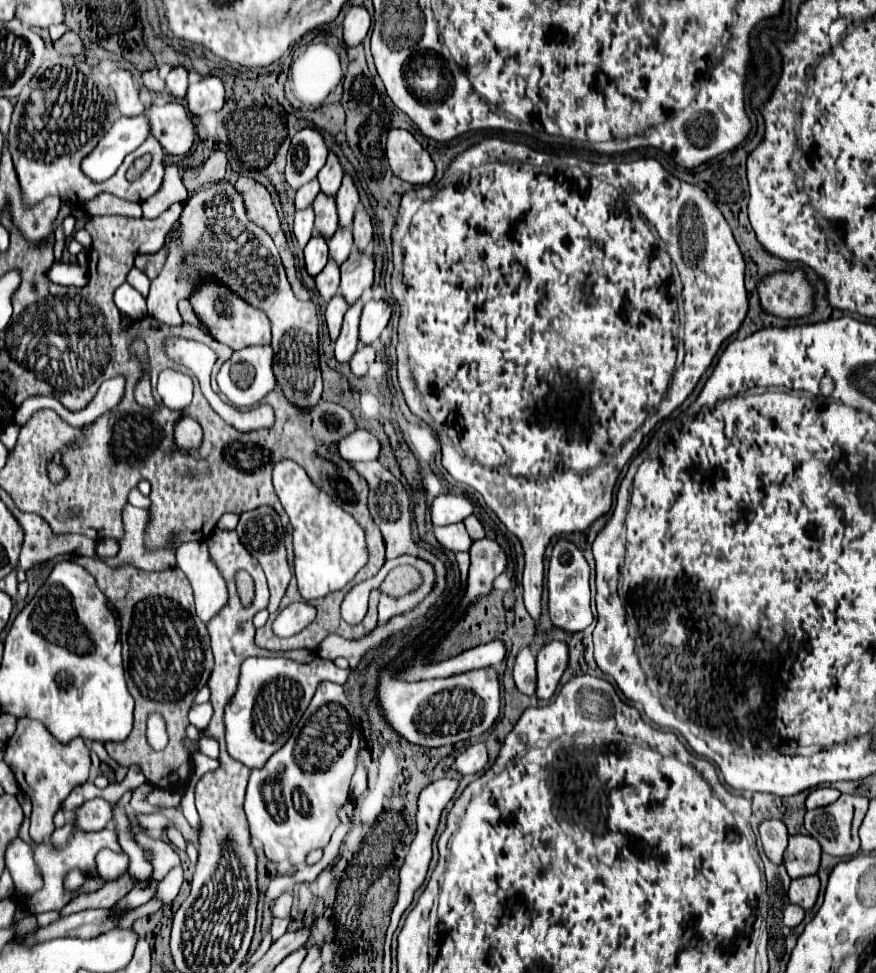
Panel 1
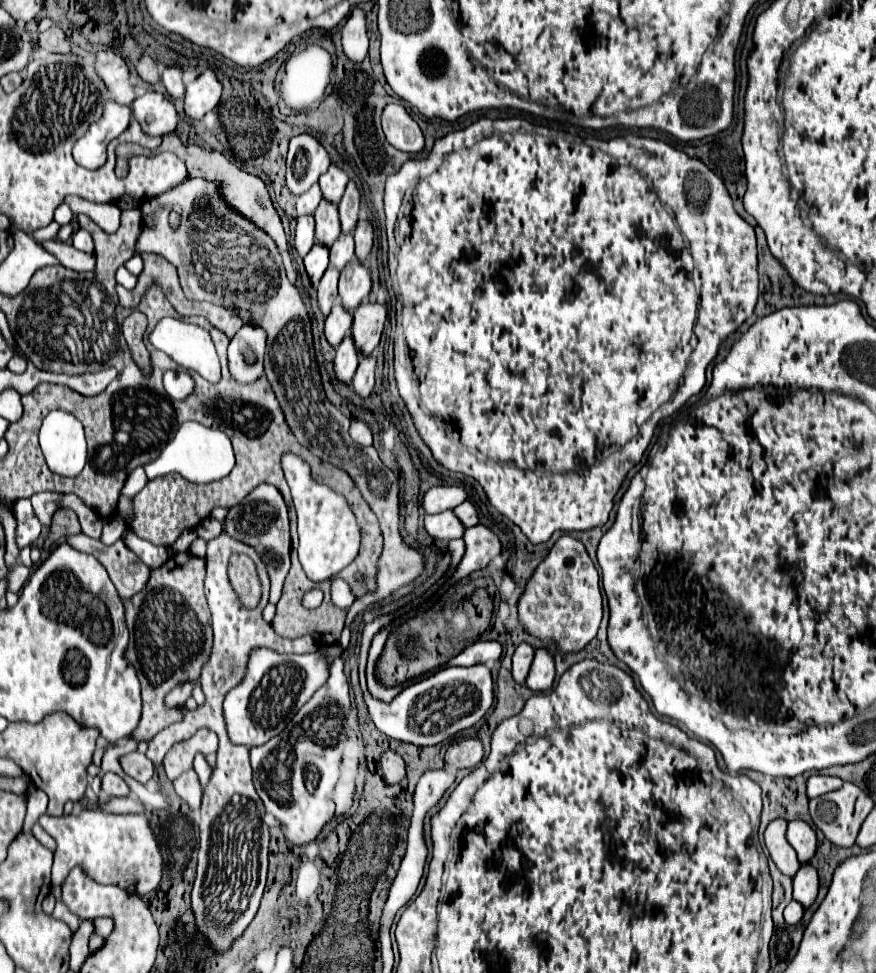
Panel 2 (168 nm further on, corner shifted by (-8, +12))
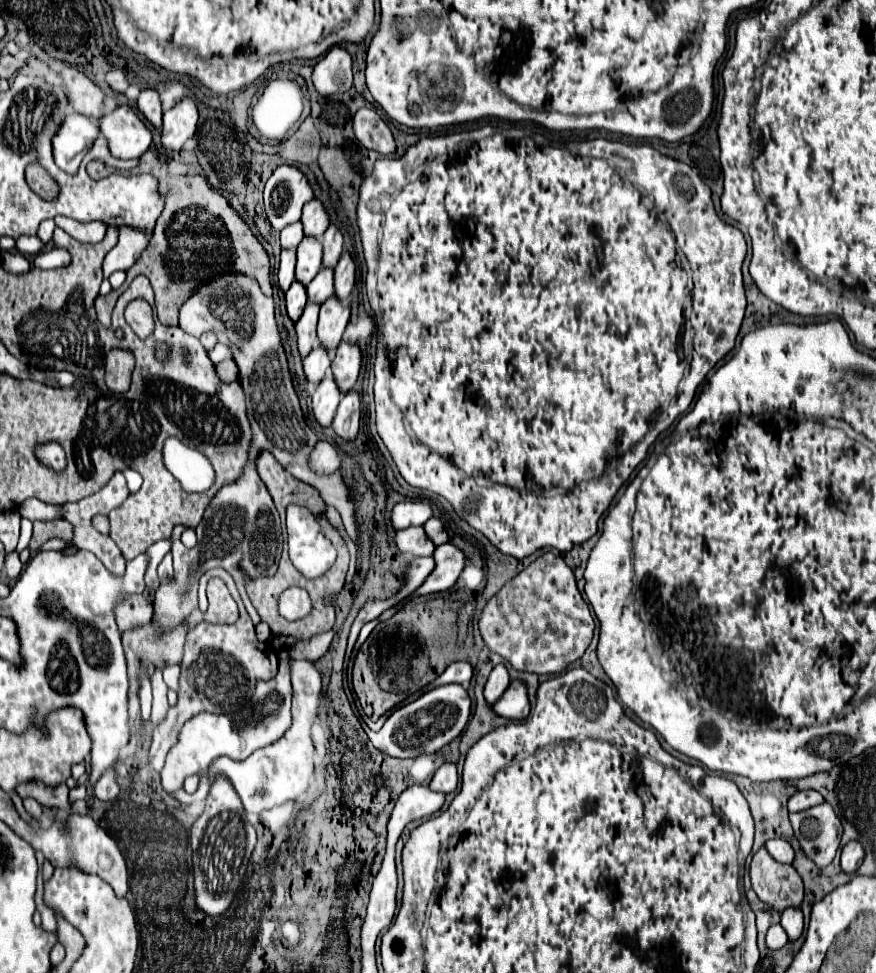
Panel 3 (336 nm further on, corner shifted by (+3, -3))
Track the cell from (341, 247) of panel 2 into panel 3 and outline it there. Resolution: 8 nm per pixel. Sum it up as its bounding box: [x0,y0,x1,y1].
[306,269,334,305]

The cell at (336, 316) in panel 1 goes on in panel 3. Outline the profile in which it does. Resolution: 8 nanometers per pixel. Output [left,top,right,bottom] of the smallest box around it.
[302,347,332,387]

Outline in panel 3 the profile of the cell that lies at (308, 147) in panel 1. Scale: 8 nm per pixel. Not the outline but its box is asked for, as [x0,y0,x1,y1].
[264,165,312,231]

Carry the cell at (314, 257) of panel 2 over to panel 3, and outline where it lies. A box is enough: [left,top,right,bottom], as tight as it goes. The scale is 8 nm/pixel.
[286,281,306,323]

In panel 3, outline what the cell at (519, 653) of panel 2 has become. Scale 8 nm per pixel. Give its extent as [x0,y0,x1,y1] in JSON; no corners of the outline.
[484,665,510,705]

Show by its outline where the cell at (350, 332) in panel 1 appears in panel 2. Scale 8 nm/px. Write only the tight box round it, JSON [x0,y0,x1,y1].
[335,334,359,384]

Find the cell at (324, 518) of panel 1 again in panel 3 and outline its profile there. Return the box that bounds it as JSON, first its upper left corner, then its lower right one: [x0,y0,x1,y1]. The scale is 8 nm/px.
[286,505,336,579]

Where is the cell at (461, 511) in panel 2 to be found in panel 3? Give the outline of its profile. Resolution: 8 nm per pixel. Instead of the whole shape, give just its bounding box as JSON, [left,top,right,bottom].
[422,517,448,545]

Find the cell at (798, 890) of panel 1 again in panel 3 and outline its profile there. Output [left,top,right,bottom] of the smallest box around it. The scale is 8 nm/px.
[780,909,804,941]

